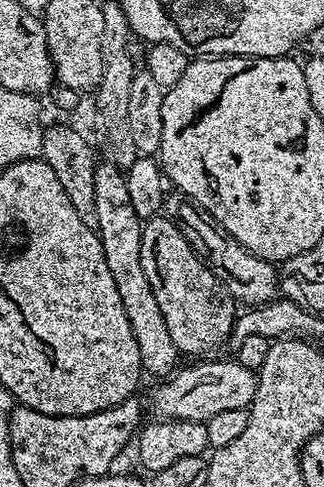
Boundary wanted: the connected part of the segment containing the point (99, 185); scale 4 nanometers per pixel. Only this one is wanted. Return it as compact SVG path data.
M110 162L96 163L93 198L97 202L97 231L101 246L105 250L105 262L113 273L113 282L117 282L121 306L125 306L125 314L129 317L129 324L133 326L133 336L137 338L137 346L141 350L144 373L152 372L155 376L163 376L159 378L170 377L180 363L178 360L181 360L181 354L177 346L173 346L169 326L165 326L161 306L157 306L153 286L149 286L149 278L145 278L145 269L141 266L141 234L144 221L140 220L137 210L133 210L124 169Z

